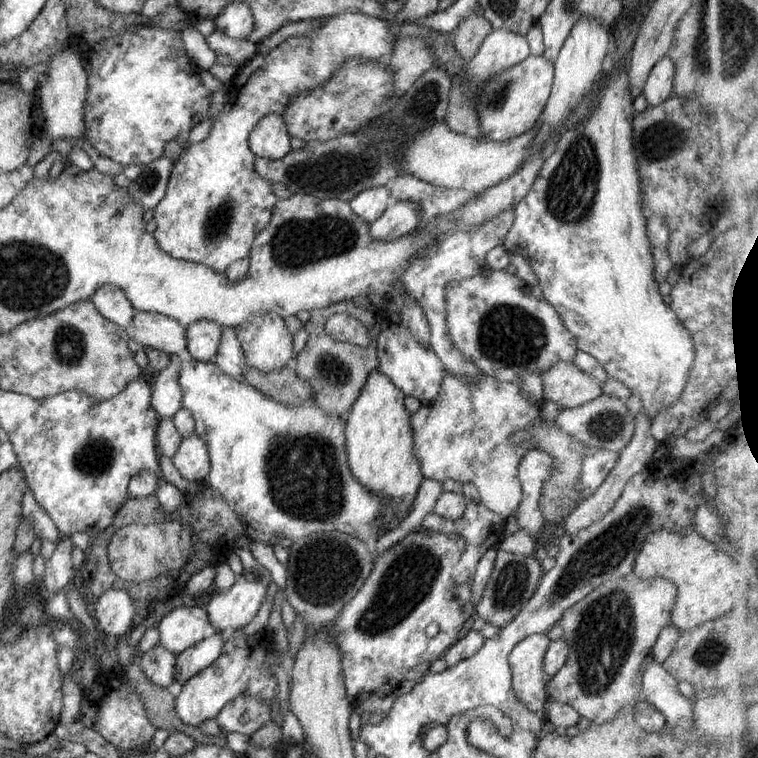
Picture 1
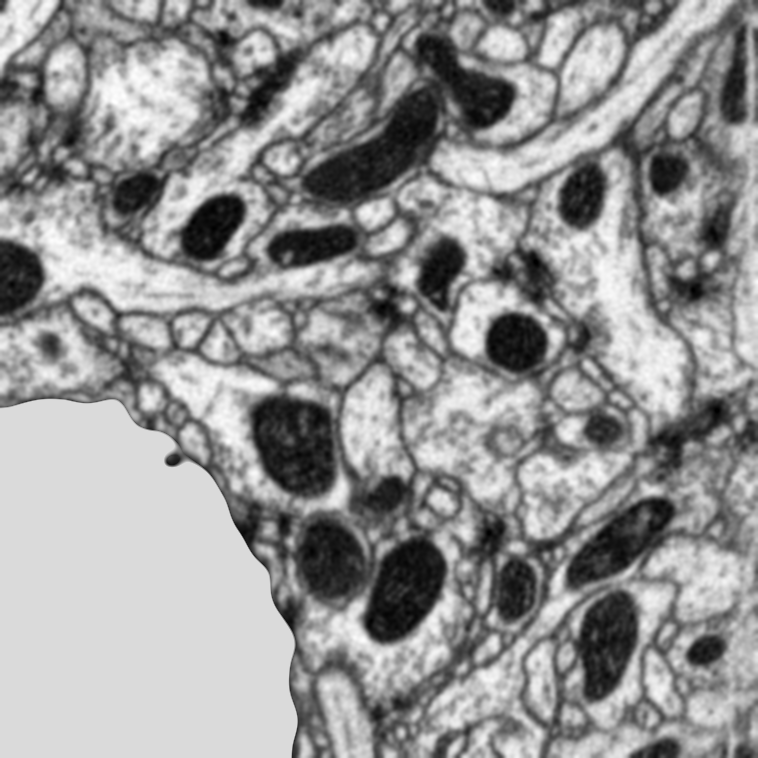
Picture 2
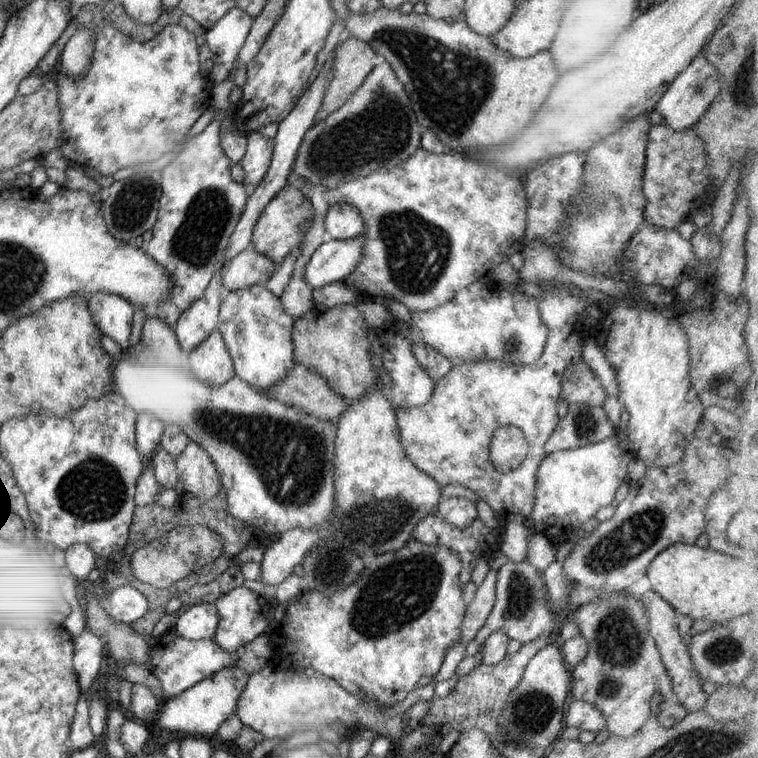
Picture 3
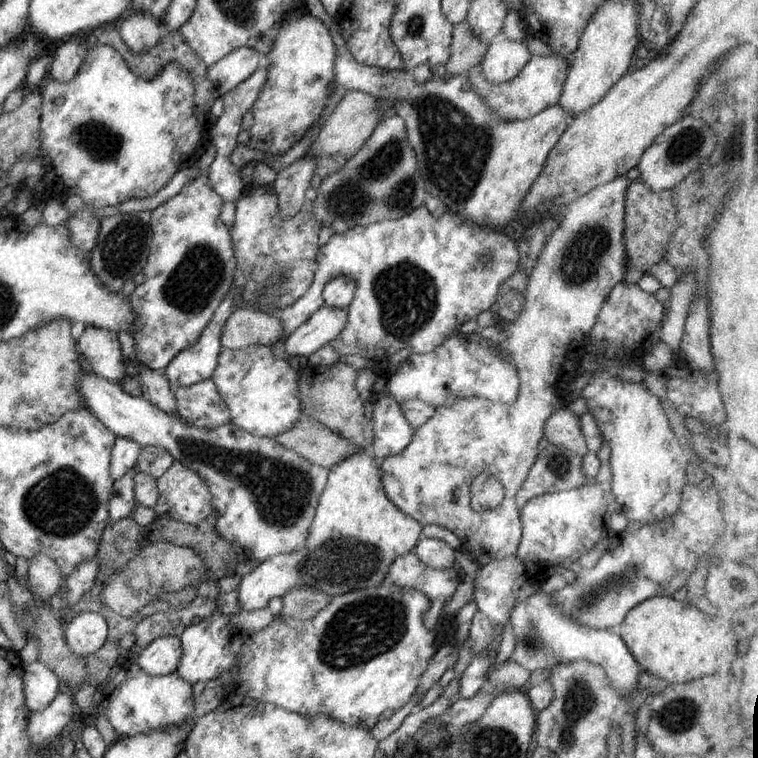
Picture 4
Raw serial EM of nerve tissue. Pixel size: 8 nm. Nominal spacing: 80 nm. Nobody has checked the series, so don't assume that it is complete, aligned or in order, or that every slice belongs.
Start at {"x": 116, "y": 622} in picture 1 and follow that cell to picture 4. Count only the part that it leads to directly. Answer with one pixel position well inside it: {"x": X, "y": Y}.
{"x": 87, "y": 633}

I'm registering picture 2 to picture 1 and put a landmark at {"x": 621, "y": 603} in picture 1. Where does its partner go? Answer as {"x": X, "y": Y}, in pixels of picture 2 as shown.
{"x": 626, "y": 602}

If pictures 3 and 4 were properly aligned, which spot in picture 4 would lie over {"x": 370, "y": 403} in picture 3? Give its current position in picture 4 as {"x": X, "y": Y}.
{"x": 360, "y": 447}

